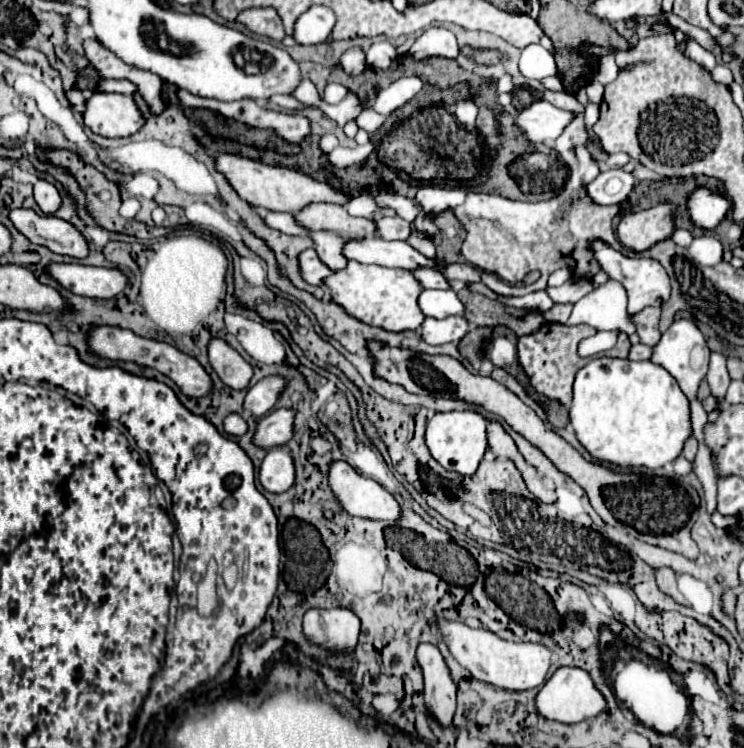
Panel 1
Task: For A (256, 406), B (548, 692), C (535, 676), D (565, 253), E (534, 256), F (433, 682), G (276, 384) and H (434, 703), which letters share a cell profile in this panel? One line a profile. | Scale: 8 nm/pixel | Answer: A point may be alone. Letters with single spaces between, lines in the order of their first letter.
A G
B
C
D E
F H

